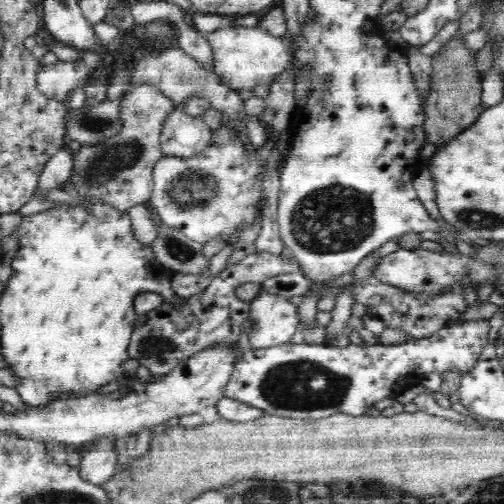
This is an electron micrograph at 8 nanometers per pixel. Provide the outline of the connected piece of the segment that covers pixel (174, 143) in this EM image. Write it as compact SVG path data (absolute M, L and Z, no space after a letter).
M175 108L161 127L161 149L165 156L190 158L209 144L212 131L200 118Z

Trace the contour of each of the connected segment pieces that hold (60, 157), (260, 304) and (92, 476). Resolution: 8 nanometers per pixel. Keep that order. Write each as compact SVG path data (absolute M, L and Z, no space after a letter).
M66 146L60 149L42 170L38 190L64 189L74 168L74 153Z
M262 288L262 294L250 302L250 307L248 319L253 320L253 329L248 337L253 349L290 343L299 330L298 307L286 298Z
M102 438L91 444L89 450L84 452L80 462L80 474L88 482L96 486L118 472L118 453L116 453L115 438Z

